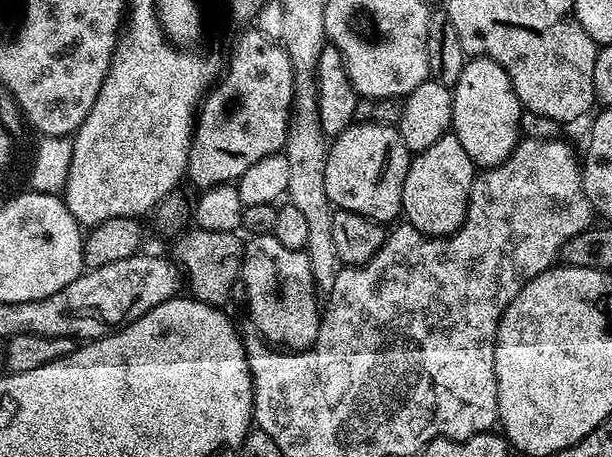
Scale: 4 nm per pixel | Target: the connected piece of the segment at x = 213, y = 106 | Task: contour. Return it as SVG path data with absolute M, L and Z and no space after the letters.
M251 30L251 32L242 32L238 36L238 41L234 44L234 49L230 52L230 60L228 56L228 63L224 68L224 75L217 81L216 86L211 87L210 91L206 94L200 105L200 111L197 113L196 119L194 121L194 137L192 138L192 142L190 143L190 157L188 158L188 166L186 167L186 176L188 180L191 180L192 183L198 187L198 190L205 190L207 188L211 188L212 186L216 186L217 184L228 184L231 182L236 182L242 177L244 174L244 170L248 170L248 166L255 165L256 162L260 162L262 158L268 158L269 156L277 156L279 153L285 149L287 136L290 133L290 113L294 106L294 67L292 66L292 62L290 61L289 54L286 53L286 49L282 47L281 43L277 39L271 38L269 36L264 35L263 32L259 32L257 30Z

